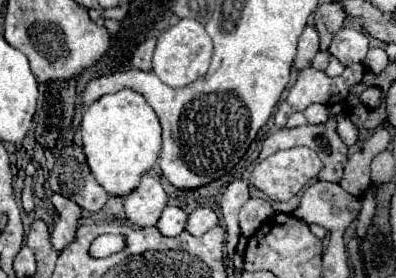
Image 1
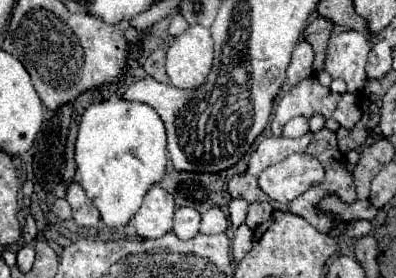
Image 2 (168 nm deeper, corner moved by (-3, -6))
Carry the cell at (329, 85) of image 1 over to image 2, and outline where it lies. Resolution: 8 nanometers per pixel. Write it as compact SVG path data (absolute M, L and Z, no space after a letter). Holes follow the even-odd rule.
M308 77L300 81L296 87L292 87L278 103L276 115L270 125L272 133L282 135L284 125L298 115L312 117L316 113L322 113L324 117L332 117L338 101L338 93L332 93L328 87L322 87L316 77Z

